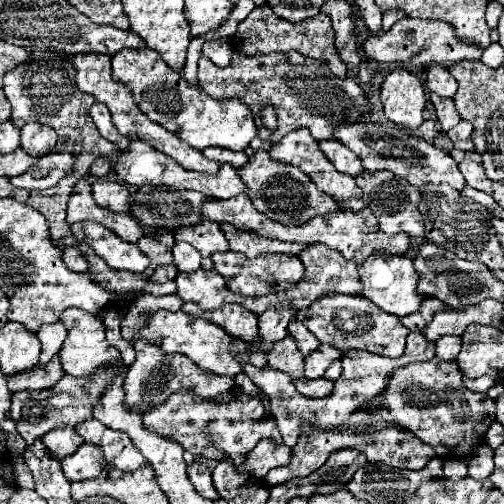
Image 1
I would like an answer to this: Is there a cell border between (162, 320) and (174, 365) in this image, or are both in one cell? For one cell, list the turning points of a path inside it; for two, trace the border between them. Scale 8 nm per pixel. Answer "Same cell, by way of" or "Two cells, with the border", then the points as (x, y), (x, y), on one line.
Two cells, with the border (133, 342), (143, 341), (143, 343), (154, 344), (164, 354), (183, 354), (188, 356), (192, 362), (195, 362), (206, 372), (228, 376)

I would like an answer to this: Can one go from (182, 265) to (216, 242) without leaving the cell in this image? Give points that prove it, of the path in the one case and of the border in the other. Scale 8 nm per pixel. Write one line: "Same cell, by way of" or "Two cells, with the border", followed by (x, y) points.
Two cells, with the border (177, 241), (187, 242), (188, 244), (191, 244), (203, 257)

